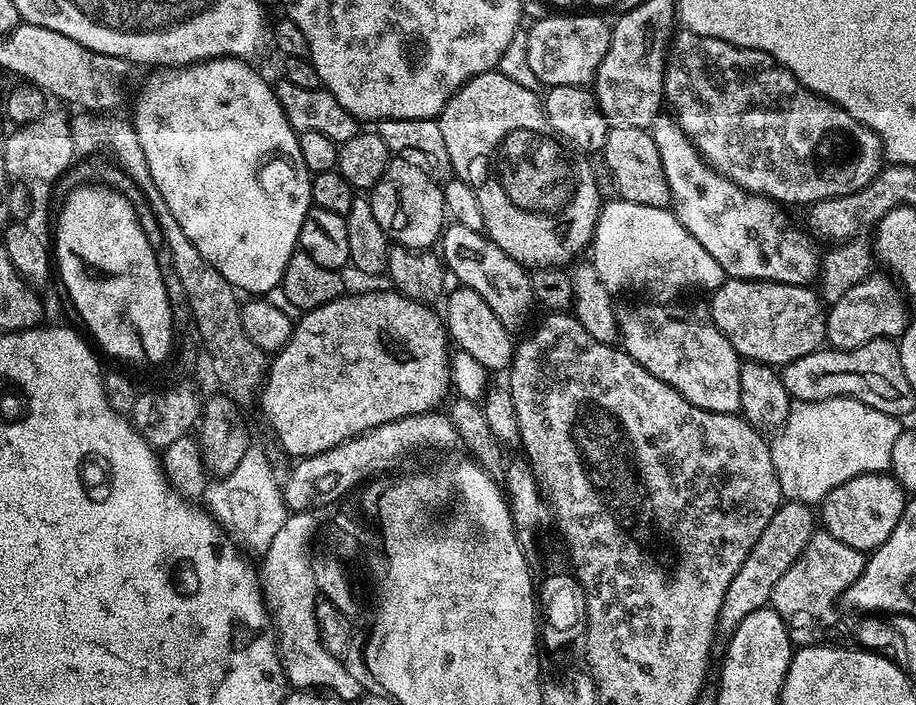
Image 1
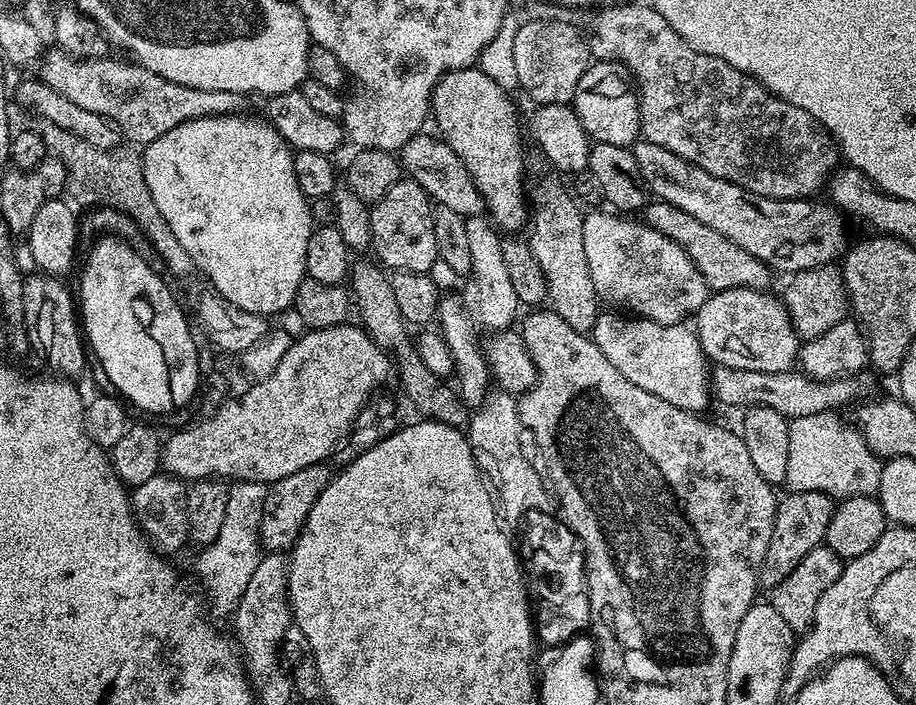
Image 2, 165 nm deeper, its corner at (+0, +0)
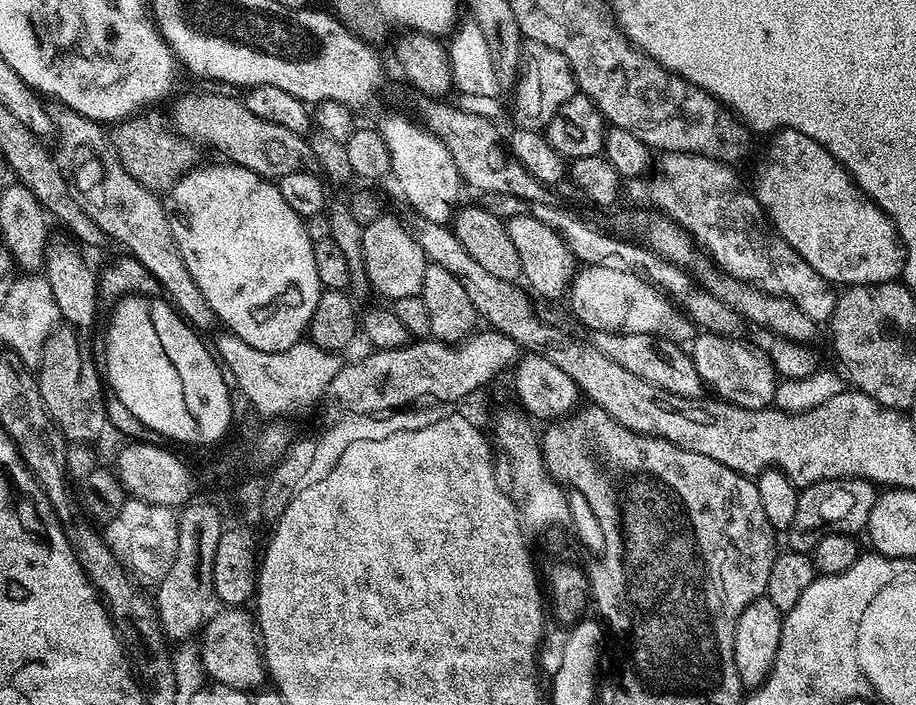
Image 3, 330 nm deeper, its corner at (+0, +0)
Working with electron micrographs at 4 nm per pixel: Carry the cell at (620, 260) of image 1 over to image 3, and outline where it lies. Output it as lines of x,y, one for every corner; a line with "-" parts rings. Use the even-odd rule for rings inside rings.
587,265
581,267
568,286
566,301
572,312
593,333
618,332
621,334
655,334
677,342
693,339
694,325
673,303
672,297
647,280
625,271
609,267

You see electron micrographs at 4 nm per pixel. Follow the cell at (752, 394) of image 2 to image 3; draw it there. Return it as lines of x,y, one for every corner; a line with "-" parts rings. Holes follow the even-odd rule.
618,332
595,333
596,349
622,366
622,370
630,370
642,378
642,382
650,382
650,386
658,386
670,394
678,394
682,398
699,400
705,395
706,385
694,366
691,355
684,352
679,343
667,338
657,338
653,333
621,334

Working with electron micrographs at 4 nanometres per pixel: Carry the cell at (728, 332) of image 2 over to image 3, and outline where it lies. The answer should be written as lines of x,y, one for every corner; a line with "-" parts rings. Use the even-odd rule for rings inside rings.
701,331
691,341
690,355
698,374
717,397
746,410
769,407
776,399
778,377
772,359
747,339

